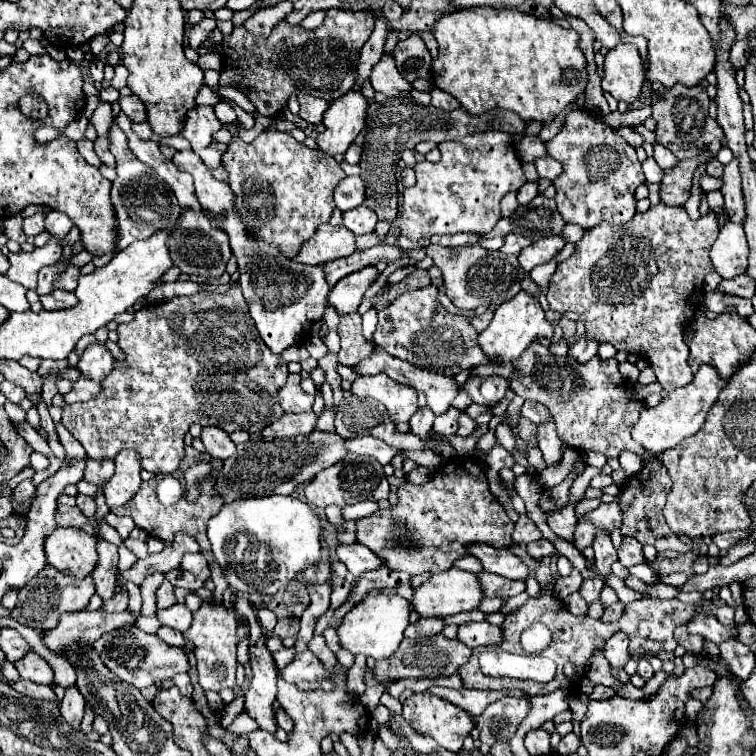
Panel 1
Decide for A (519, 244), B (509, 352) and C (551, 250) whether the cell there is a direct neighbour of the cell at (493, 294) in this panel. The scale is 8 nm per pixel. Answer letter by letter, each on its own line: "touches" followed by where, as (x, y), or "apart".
A: touches (508, 253)
B: touches (509, 300)
C: touches (520, 264)

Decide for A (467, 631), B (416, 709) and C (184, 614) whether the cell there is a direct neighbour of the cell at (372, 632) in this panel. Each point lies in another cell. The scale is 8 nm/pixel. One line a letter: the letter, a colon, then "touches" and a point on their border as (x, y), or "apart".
A: apart
B: apart
C: apart

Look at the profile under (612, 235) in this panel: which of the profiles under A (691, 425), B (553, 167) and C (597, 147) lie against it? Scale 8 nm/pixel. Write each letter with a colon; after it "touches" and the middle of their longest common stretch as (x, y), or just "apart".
A: touches (681, 386)
B: apart
C: touches (611, 223)

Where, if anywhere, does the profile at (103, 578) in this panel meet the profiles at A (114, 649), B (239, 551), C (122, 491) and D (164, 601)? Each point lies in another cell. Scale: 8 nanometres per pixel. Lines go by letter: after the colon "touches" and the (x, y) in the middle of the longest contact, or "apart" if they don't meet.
A: apart
B: apart
C: apart
D: apart

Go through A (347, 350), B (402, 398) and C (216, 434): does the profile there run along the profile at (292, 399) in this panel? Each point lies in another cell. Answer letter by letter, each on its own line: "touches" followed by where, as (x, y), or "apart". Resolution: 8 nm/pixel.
A: apart
B: apart
C: apart

